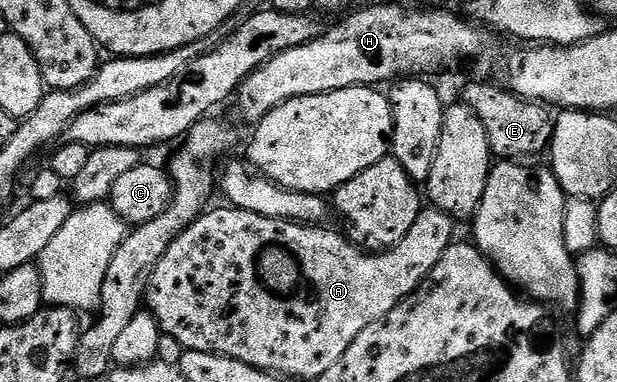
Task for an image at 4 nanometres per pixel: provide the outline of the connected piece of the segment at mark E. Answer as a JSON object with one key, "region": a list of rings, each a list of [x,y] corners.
{"region":[[[490,82],[468,83],[462,90],[460,102],[480,116],[484,132],[488,132],[491,155],[495,159],[530,160],[533,154],[545,155],[549,151],[554,135],[554,118],[543,103],[532,102],[513,94],[505,85],[493,86]]]}

